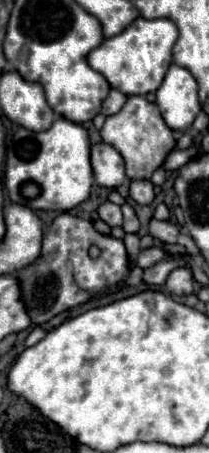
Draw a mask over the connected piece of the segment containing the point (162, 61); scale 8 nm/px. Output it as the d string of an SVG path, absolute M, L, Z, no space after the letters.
M137 17L119 35L103 39L103 43L89 53L89 65L99 71L113 89L119 89L125 95L147 95L161 85L165 71L171 65L171 49L175 41L177 27L171 19Z

